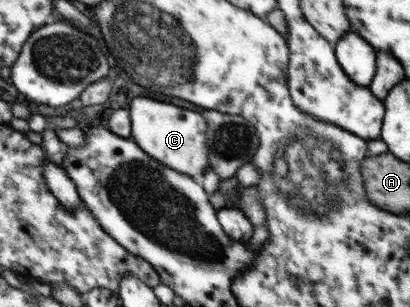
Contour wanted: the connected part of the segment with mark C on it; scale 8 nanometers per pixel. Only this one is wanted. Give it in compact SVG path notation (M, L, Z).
M138 96L130 104L129 117L133 141L154 160L196 179L200 179L208 168L212 169L208 161L208 123L203 114Z

